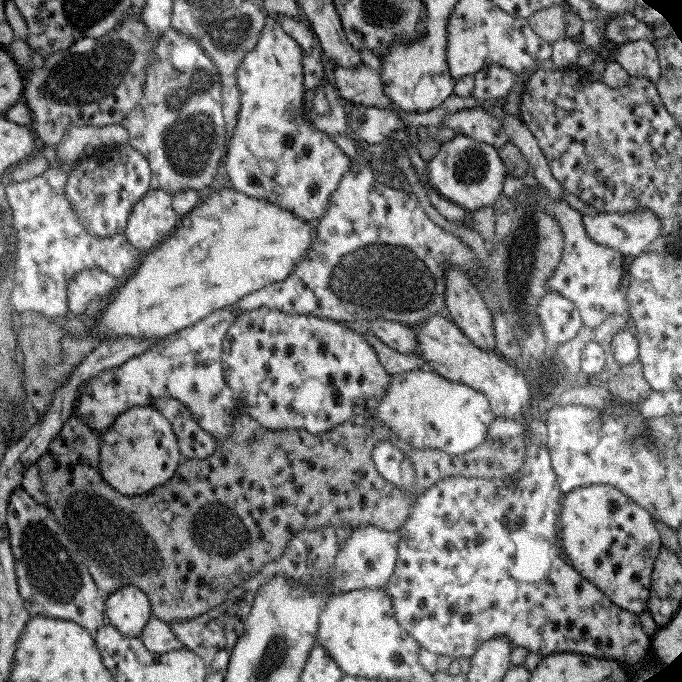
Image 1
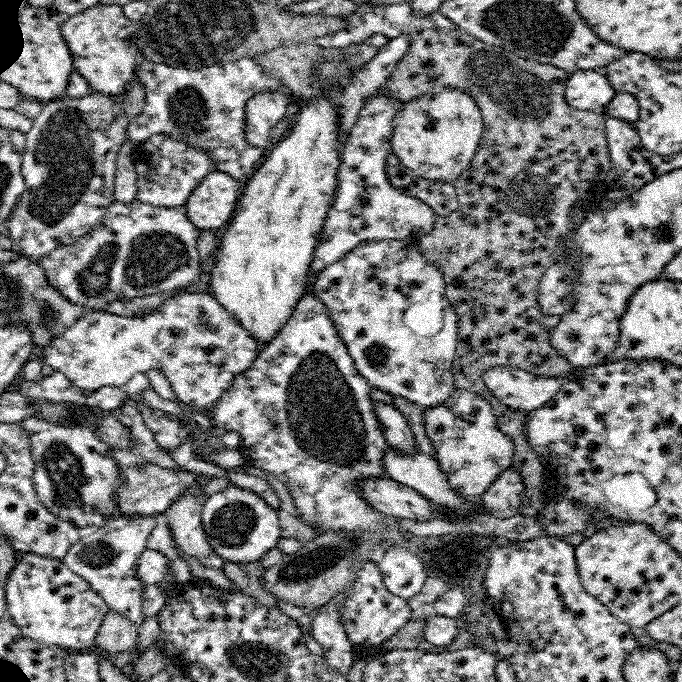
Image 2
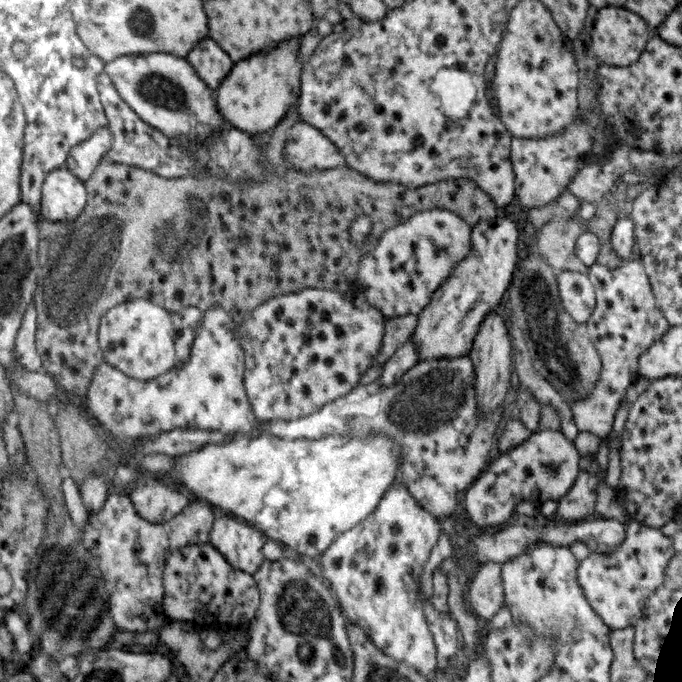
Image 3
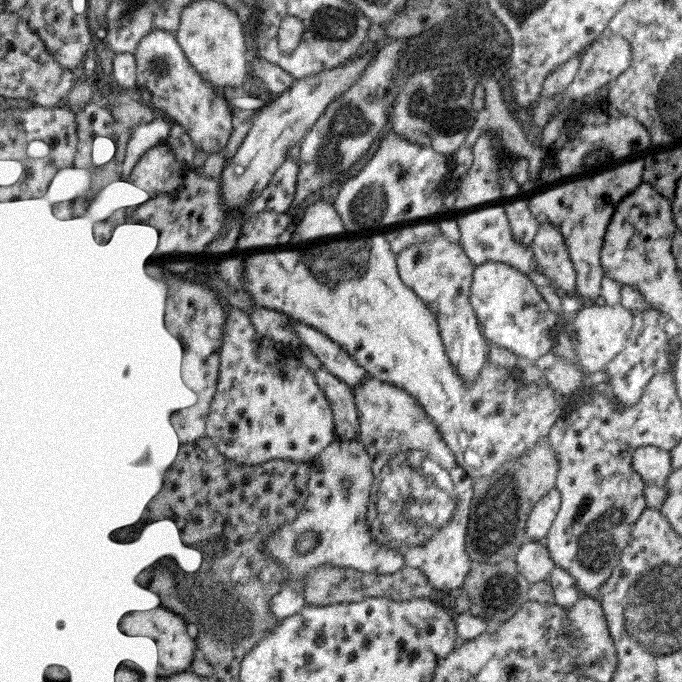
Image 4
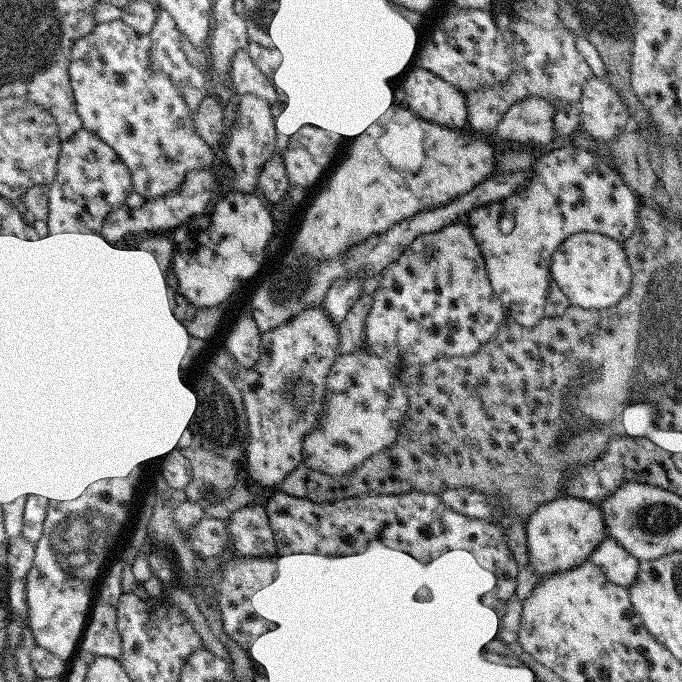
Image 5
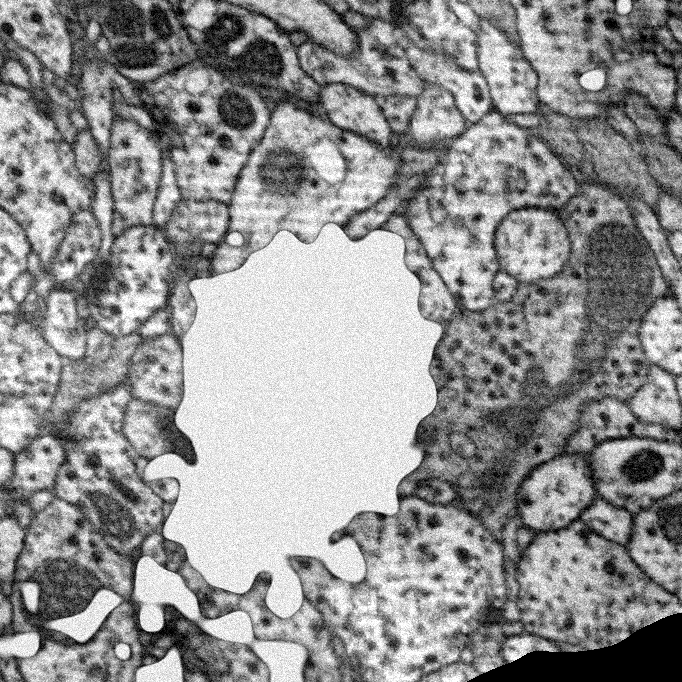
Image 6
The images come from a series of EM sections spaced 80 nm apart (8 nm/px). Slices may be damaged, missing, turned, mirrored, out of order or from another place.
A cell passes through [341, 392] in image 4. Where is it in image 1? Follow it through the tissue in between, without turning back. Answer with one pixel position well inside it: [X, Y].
[394, 362]

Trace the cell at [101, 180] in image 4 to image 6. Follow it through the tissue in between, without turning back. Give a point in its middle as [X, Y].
[511, 82]

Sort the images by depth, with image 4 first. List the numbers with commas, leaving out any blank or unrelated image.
4, 6, 5, 3, 1, 2

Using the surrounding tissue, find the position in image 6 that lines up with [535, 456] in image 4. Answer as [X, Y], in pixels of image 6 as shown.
[149, 421]

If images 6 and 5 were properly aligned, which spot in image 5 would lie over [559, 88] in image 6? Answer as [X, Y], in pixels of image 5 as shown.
[656, 130]

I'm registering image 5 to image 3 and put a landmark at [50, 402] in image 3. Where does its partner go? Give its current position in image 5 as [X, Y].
[662, 183]

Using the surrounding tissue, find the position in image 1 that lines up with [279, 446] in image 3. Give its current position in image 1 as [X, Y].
[229, 297]

